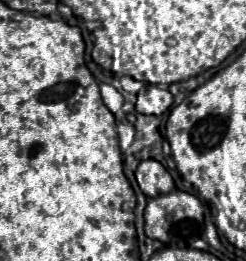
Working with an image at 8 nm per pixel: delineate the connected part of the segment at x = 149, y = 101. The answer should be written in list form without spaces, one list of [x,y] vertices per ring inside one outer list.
[[[146,83],[138,91],[138,101],[136,101],[136,111],[144,115],[162,115],[166,113],[174,103],[174,97],[168,89],[160,89],[158,85]]]

